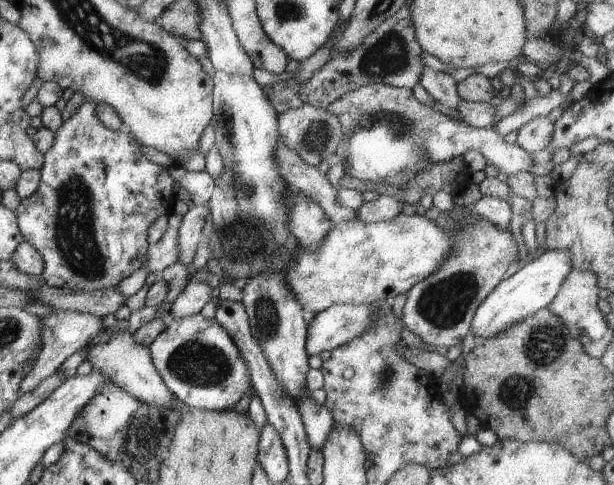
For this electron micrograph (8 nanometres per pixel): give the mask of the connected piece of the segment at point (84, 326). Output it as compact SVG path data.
M50 312L41 319L41 348L35 359L34 367L26 373L20 382L22 393L32 391L43 379L58 372L60 365L77 351L85 349L90 340L100 331L106 329L102 325L102 318L92 314L78 312Z

